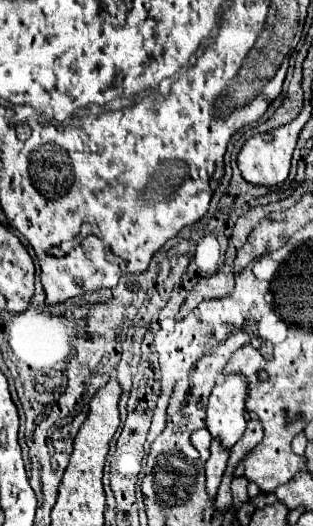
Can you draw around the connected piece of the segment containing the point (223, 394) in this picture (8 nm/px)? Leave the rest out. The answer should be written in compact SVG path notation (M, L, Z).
M231 374L223 378L221 386L215 386L207 404L207 430L213 438L221 442L227 450L245 432L245 398L247 398L247 378L241 374Z

